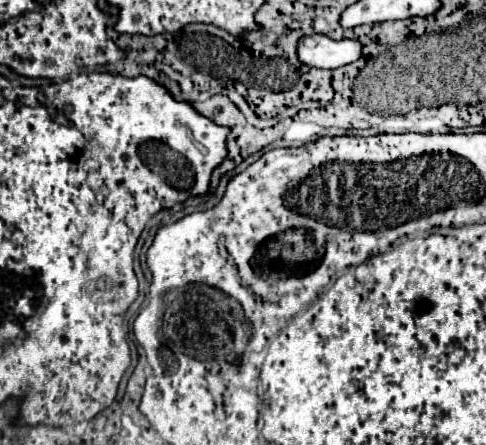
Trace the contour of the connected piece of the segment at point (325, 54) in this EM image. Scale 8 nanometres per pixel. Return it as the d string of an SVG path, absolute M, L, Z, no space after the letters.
M322 34L304 36L298 44L298 60L314 68L340 68L362 58L360 40L332 40Z

